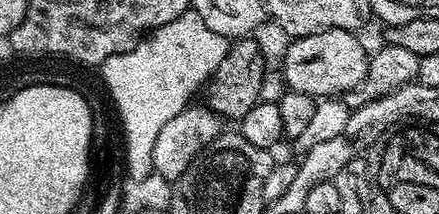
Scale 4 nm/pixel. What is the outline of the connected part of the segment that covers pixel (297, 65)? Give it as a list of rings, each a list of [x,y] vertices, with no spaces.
[[[332,28],[293,39],[280,65],[280,73],[287,87],[296,92],[304,92],[316,100],[344,96],[356,88],[356,84],[364,80],[370,63],[370,54],[362,47],[358,37],[355,31]]]

